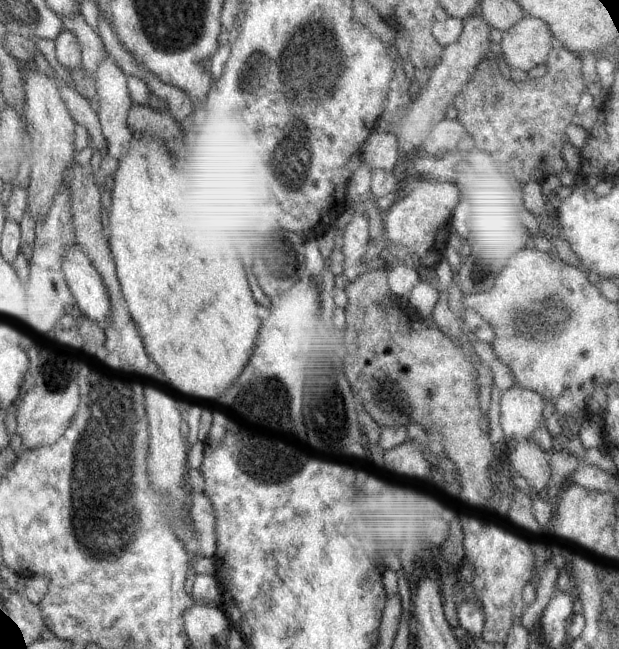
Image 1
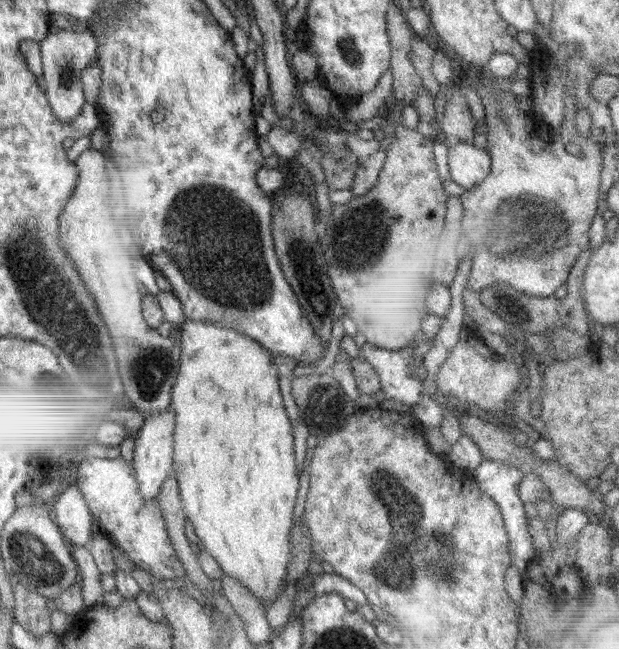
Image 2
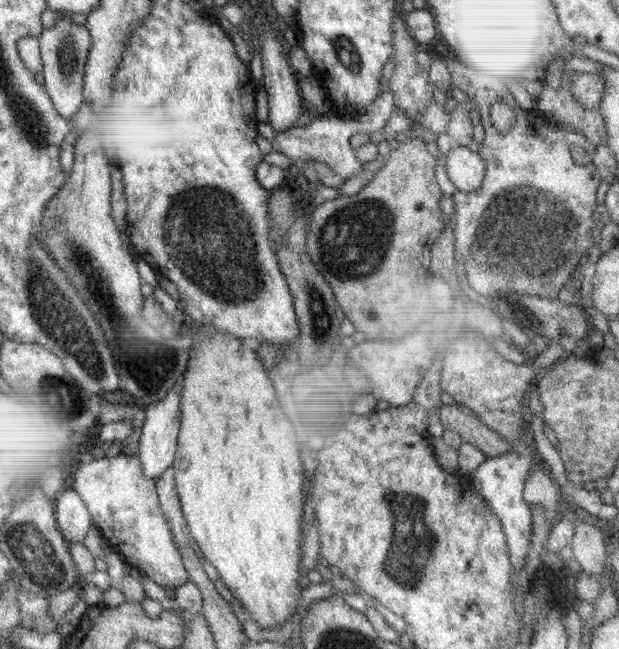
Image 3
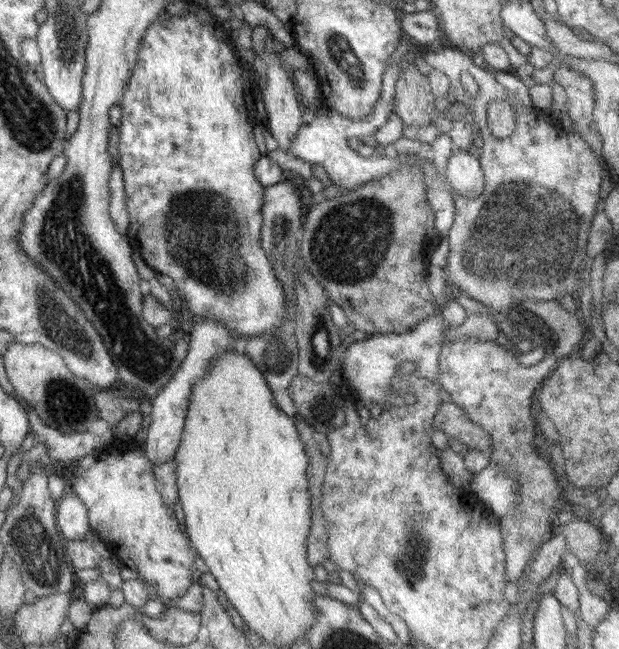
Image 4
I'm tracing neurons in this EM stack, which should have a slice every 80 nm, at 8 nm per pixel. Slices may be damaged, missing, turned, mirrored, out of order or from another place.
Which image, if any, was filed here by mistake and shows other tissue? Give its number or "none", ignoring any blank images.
none

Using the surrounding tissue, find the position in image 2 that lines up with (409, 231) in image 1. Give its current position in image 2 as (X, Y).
(453, 367)

